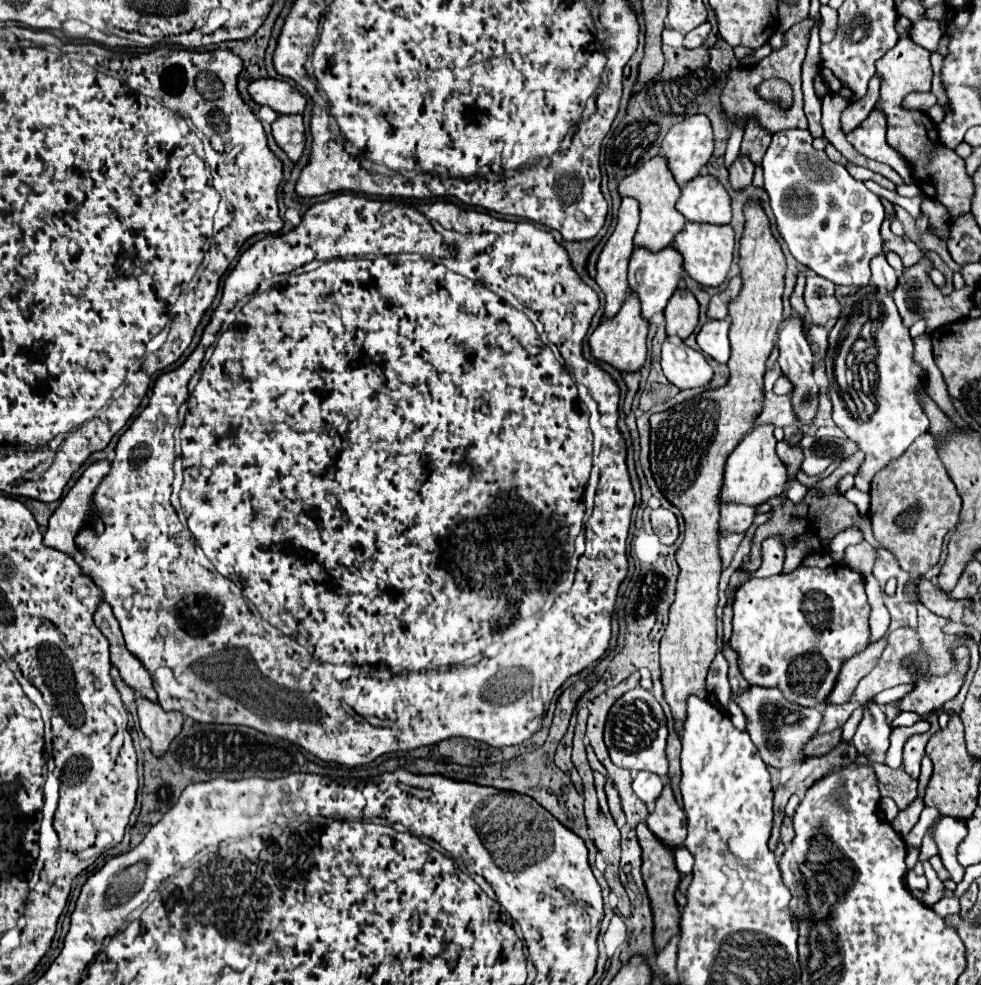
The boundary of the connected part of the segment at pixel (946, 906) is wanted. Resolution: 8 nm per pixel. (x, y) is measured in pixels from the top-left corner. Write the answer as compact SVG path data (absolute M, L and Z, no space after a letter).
M951 896L951 898L943 898L943 900L939 900L935 906L933 906L933 910L939 914L939 916L949 916L949 914L957 914L959 912L959 900L955 898L955 896Z

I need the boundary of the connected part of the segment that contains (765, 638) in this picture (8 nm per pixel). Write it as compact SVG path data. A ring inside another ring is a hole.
M841 564L829 566L825 570L799 566L797 570L793 570L789 574L777 574L777 576L769 576L769 578L751 578L749 582L745 582L737 590L737 594L735 594L735 604L733 604L733 636L731 636L731 648L739 654L739 668L741 668L743 678L749 684L757 684L757 686L765 686L765 688L777 686L787 700L797 702L801 706L817 706L817 708L823 706L827 694L835 686L835 680L839 676L839 670L841 670L843 662L849 660L855 654L859 654L861 650L865 650L867 644L869 644L869 622L867 620L869 620L871 606L867 602L867 594L865 594L865 586L863 584L865 584L865 578L859 572L855 572L855 570L847 568L847 566L841 566Z

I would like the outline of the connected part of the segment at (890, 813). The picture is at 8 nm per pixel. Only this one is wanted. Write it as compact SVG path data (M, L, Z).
M881 798L881 800L879 800L879 810L881 810L881 814L883 814L883 818L885 818L887 822L893 822L895 816L897 816L897 812L899 812L897 804L895 804L891 798Z

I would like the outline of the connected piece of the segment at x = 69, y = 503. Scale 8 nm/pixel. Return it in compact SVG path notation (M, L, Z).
M97 460L91 466L87 466L87 470L81 474L81 478L71 486L71 490L67 492L67 496L61 500L59 508L53 512L53 516L49 518L49 526L47 532L43 536L43 544L49 548L55 548L59 552L65 552L69 556L77 556L77 546L75 546L75 536L77 532L85 526L85 518L91 514L93 508L93 492L97 488L97 484L105 478L105 474L109 472L109 462L107 460Z

